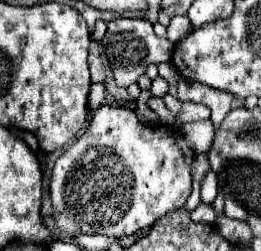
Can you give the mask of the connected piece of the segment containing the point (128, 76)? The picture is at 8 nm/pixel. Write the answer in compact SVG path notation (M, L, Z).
M115 18L107 24L107 32L101 40L105 54L109 58L109 64L113 68L113 76L117 86L129 86L137 82L141 74L145 74L145 68L149 64L159 64L159 62L169 62L171 60L171 50L173 44L169 40L157 38L153 32L153 24L149 20L141 18Z

